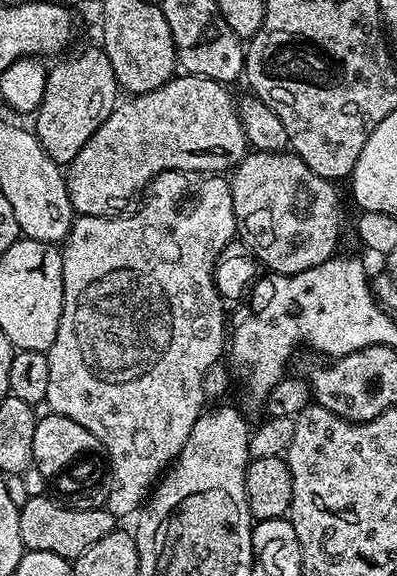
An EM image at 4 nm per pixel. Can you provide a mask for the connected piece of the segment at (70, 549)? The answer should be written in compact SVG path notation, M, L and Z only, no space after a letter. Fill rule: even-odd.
M51 496L43 498L30 498L24 507L20 508L18 532L22 532L22 544L25 550L41 550L54 552L54 556L62 556L75 560L90 548L90 544L98 544L102 536L117 529L118 519L107 508L96 504L71 504L72 506L59 506Z

